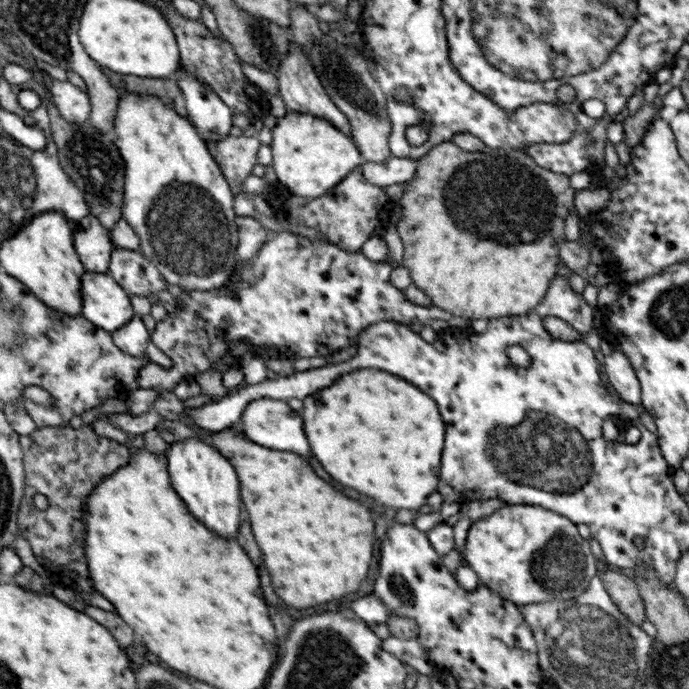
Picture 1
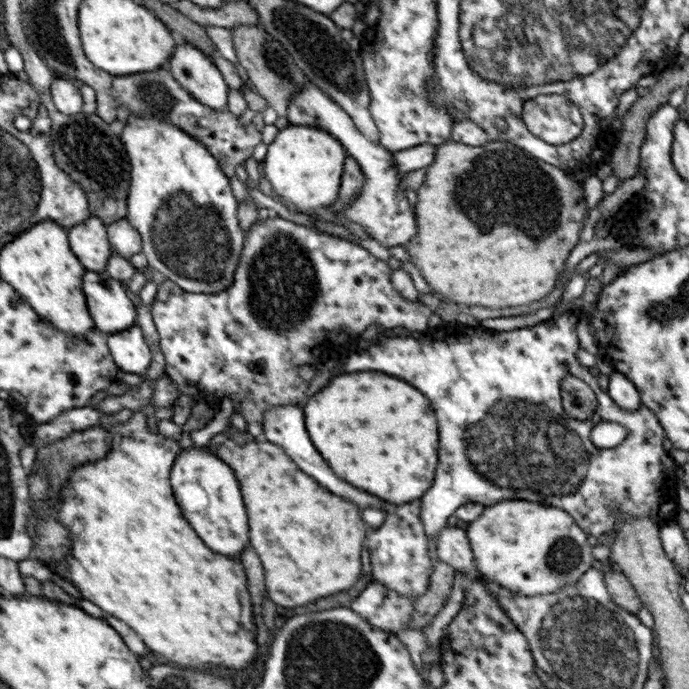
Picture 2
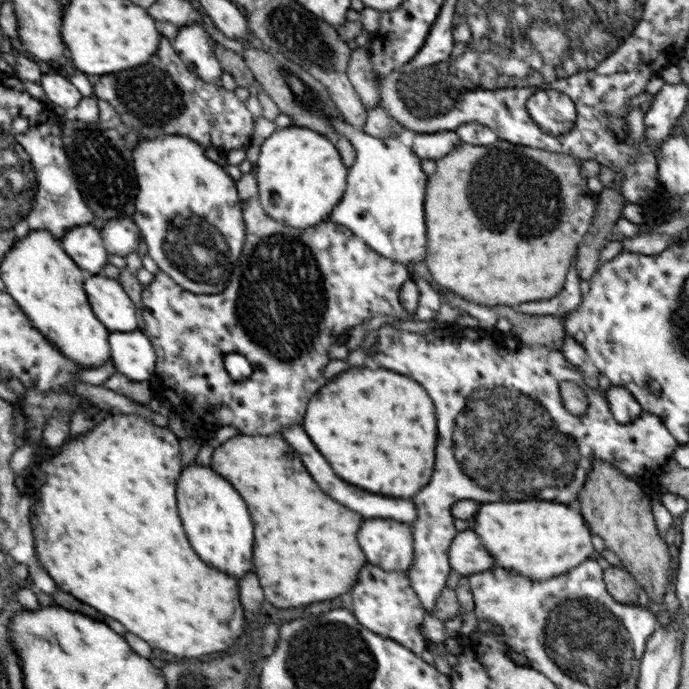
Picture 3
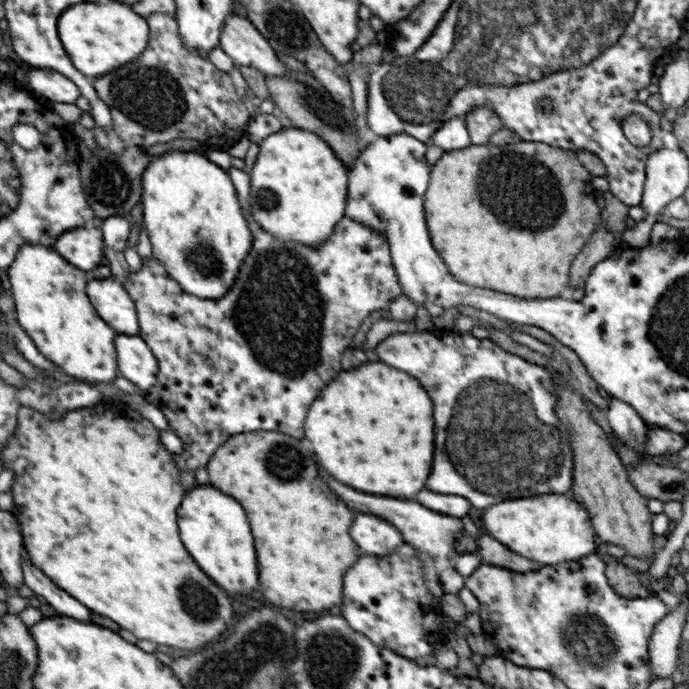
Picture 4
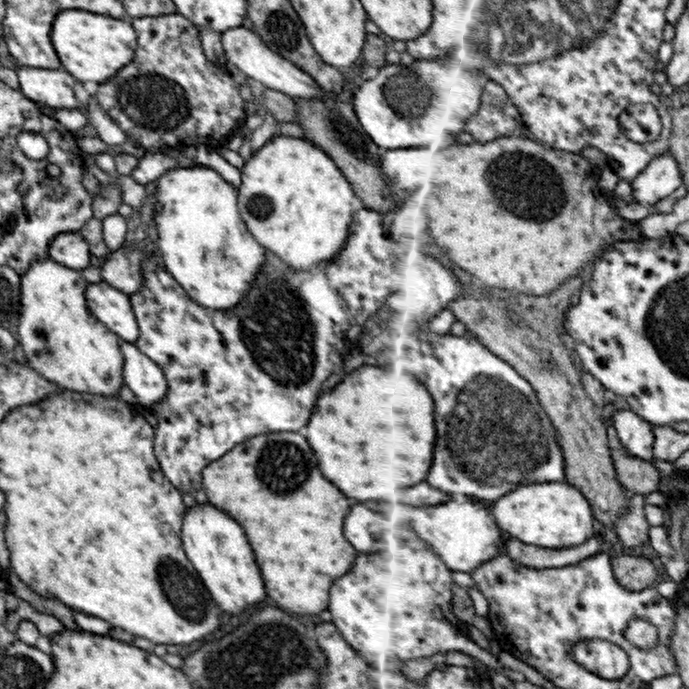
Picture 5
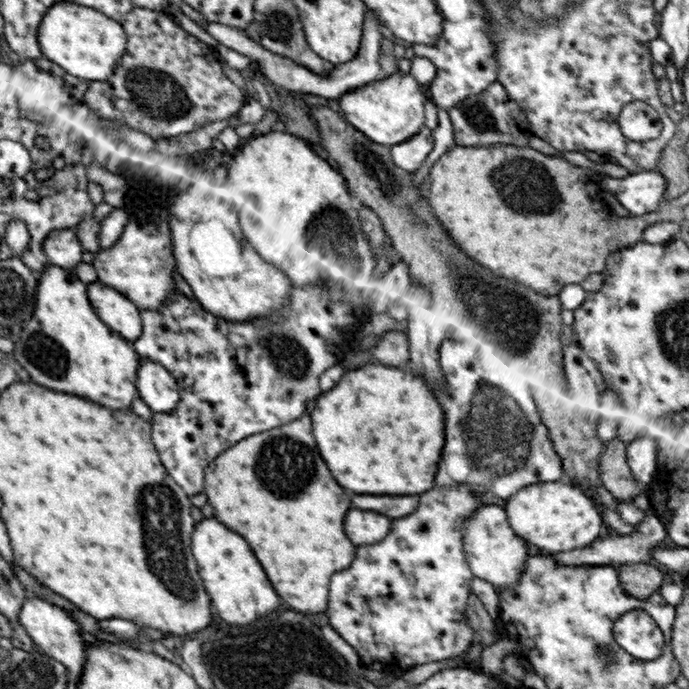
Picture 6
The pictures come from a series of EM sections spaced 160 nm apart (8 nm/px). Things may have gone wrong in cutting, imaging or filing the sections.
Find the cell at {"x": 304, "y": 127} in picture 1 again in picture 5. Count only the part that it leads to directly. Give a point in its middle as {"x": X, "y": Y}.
{"x": 293, "y": 197}

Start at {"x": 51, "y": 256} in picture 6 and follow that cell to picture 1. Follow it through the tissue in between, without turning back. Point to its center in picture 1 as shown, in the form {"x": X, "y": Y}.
{"x": 92, "y": 242}

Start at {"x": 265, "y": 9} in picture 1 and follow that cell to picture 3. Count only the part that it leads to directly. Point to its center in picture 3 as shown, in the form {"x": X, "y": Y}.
{"x": 180, "y": 11}

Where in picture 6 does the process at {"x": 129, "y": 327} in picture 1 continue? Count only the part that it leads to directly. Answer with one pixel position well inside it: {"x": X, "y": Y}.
{"x": 159, "y": 388}

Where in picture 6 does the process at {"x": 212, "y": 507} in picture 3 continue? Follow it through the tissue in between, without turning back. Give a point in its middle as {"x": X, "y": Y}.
{"x": 239, "y": 589}

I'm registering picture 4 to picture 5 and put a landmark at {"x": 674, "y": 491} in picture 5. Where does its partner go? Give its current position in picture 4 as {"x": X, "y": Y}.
{"x": 673, "y": 495}

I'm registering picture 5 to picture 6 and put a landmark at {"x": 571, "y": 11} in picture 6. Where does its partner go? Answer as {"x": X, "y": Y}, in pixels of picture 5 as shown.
{"x": 577, "y": 9}

